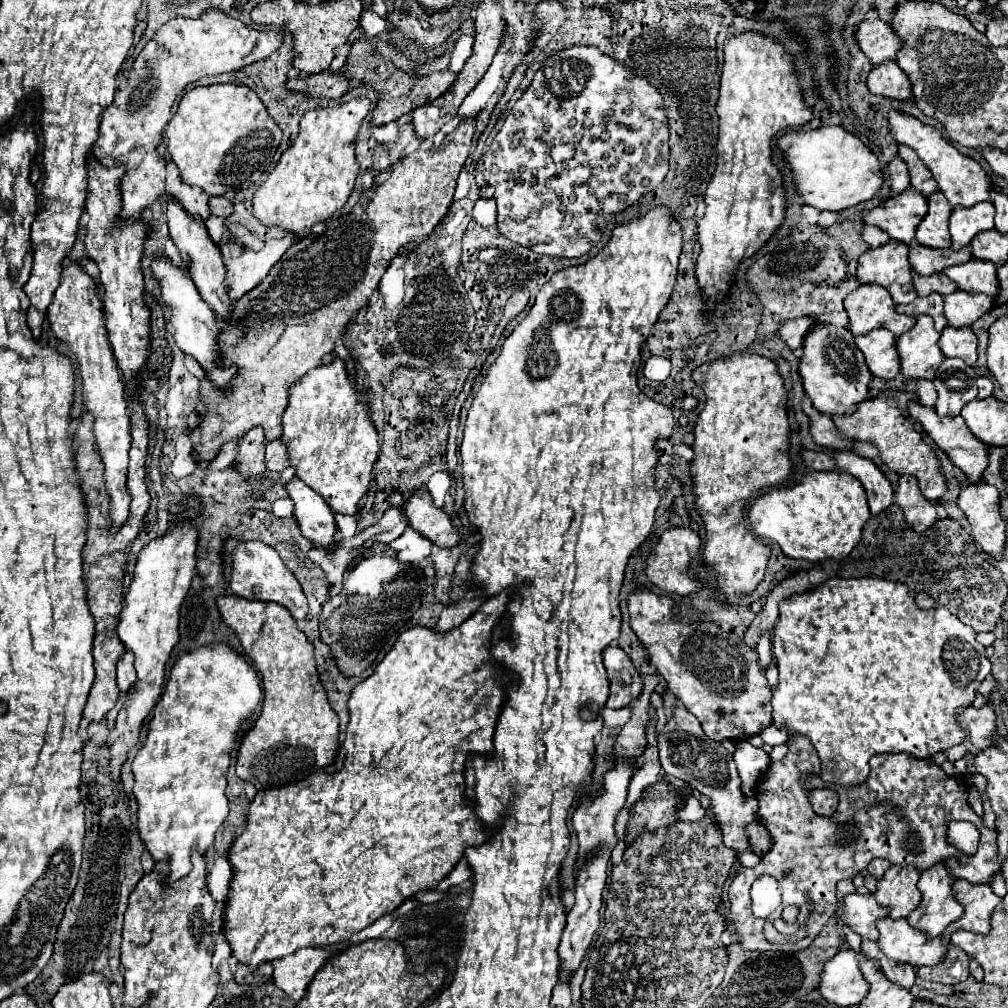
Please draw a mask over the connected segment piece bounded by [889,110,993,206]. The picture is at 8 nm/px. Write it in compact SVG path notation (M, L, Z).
M897 110L889 112L889 124L891 134L899 144L905 144L917 152L917 156L925 162L925 166L933 172L939 190L945 194L945 198L953 206L973 206L977 202L989 200L989 192L993 190L993 180L987 176L987 172L979 166L979 162L971 160L969 156L961 154L955 146L951 146L941 132L937 132L933 126L923 124L921 120L913 116L905 116Z

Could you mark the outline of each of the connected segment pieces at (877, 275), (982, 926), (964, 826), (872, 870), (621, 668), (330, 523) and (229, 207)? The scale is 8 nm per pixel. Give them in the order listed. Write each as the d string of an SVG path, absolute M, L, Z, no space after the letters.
M897 240L867 250L859 256L857 278L861 284L879 284L891 292L895 304L909 304L917 298L913 288L913 268L909 264L909 246Z
M955 880L953 894L957 902L965 908L963 918L949 924L942 936L948 947L950 936L957 930L969 930L975 934L989 934L991 930L991 914L1001 904L1001 898L991 890L991 886L973 886L965 880Z
M949 822L947 842L965 856L973 856L979 844L979 830L971 822Z
M875 858L875 860L871 860L871 864L869 864L869 868L867 868L867 870L869 870L869 874L871 874L871 876L875 876L875 878L879 880L879 878L883 876L883 872L885 872L889 866L891 866L891 864L889 864L889 862L885 862L883 858Z
M611 644L603 650L603 664L607 668L607 676L611 682L607 708L619 710L629 706L631 700L635 700L643 690L641 676L635 670L631 658L617 644Z
M295 476L285 484L285 490L295 504L293 514L301 534L317 546L333 546L333 534L337 526L327 502L321 496L317 496L315 490L309 490L309 486Z
M213 196L209 200L209 206L211 206L211 214L215 214L215 216L227 218L233 214L233 202L229 202L227 196Z

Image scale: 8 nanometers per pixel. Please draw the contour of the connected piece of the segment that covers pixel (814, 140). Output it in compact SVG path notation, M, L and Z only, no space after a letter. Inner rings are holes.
M843 126L793 130L779 140L779 148L795 172L803 202L819 210L839 212L849 206L867 202L879 192L883 184L883 170L877 156Z

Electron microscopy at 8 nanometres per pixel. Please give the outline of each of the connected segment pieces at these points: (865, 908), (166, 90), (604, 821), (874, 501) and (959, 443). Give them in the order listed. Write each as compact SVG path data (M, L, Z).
M849 894L843 904L841 922L847 922L861 938L877 940L879 930L875 926L877 920L889 916L889 908L881 906L873 894Z
M207 8L199 18L177 16L155 32L135 58L125 88L117 90L113 104L103 110L99 138L93 144L93 154L101 164L125 164L127 168L121 180L121 216L139 216L151 202L165 194L165 160L157 154L157 146L161 144L163 128L171 120L171 106L177 94L181 94L187 84L205 76L237 72L243 66L265 60L281 44L281 32L255 30L219 8Z
M617 760L603 774L603 794L599 794L595 798L587 798L587 796L581 798L581 802L573 814L573 828L579 838L579 858L581 858L581 854L589 854L589 850L593 850L593 846L597 846L597 842L605 842L605 846L609 846L609 850L613 850L613 846L617 844L617 836L615 836L613 826L615 826L615 818L617 818L619 810L625 806L627 788L629 788L633 770L635 770L633 762Z
M833 452L833 458L835 458L839 470L849 472L861 480L861 484L867 490L869 508L871 508L873 516L881 514L883 510L887 510L893 504L893 486L873 462L869 462L867 458L861 458L853 452Z
M919 402L909 404L909 414L923 426L923 430L931 436L931 440L939 448L943 448L947 452L947 456L951 458L951 462L967 476L969 482L981 482L983 480L983 472L985 472L985 468L989 464L989 458L987 458L989 456L989 446L985 442L977 440L969 432L969 428L967 428L967 424L965 424L965 420L961 416L945 418L945 416L939 416L933 408L927 408L927 406L919 404Z

